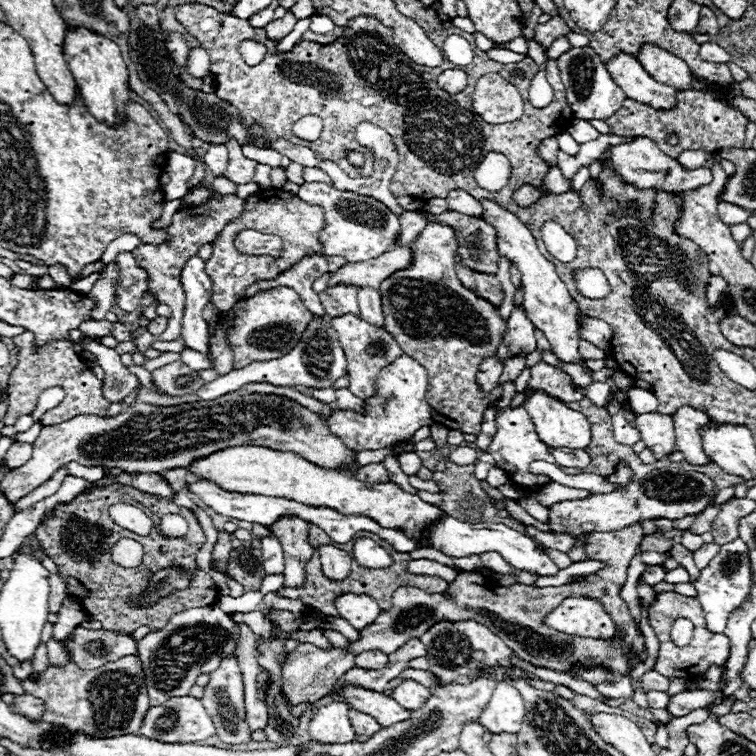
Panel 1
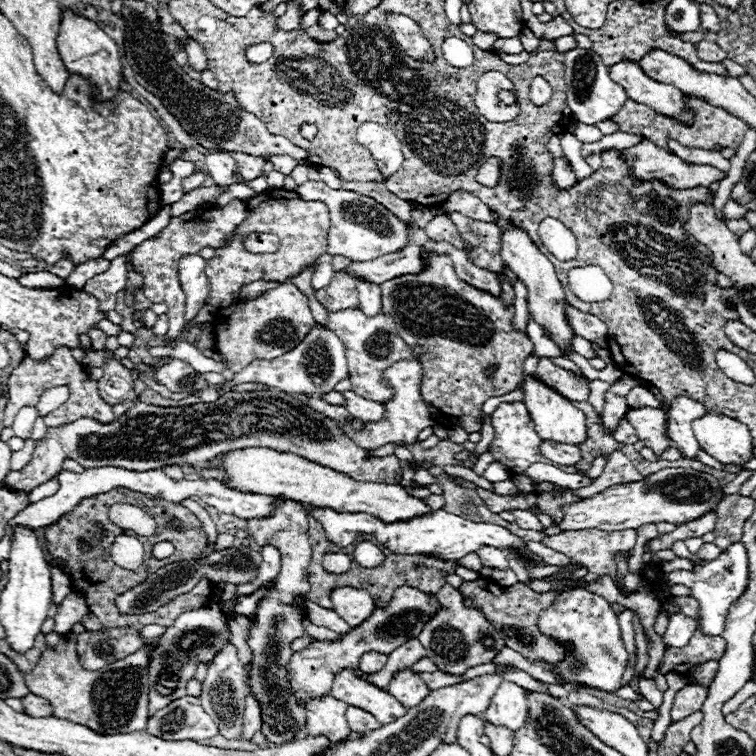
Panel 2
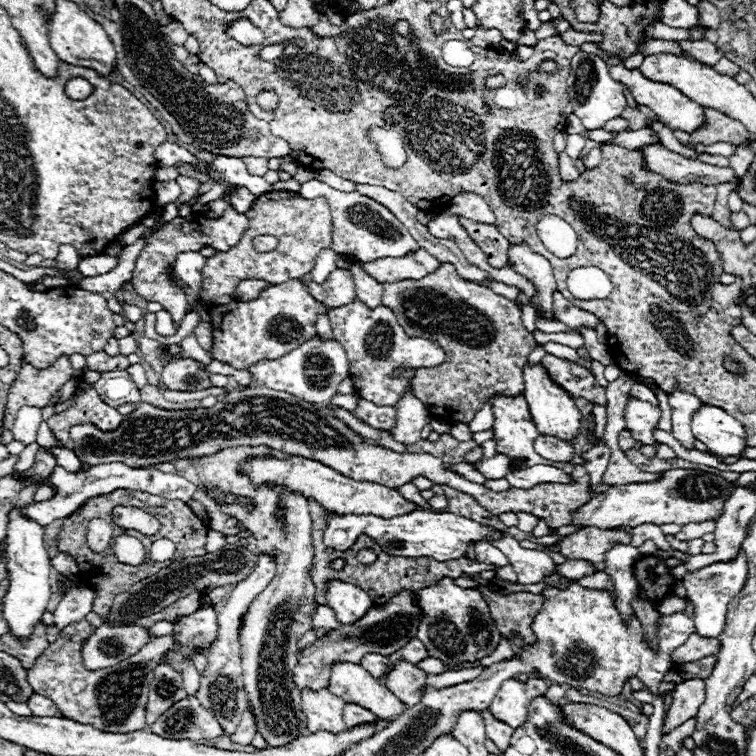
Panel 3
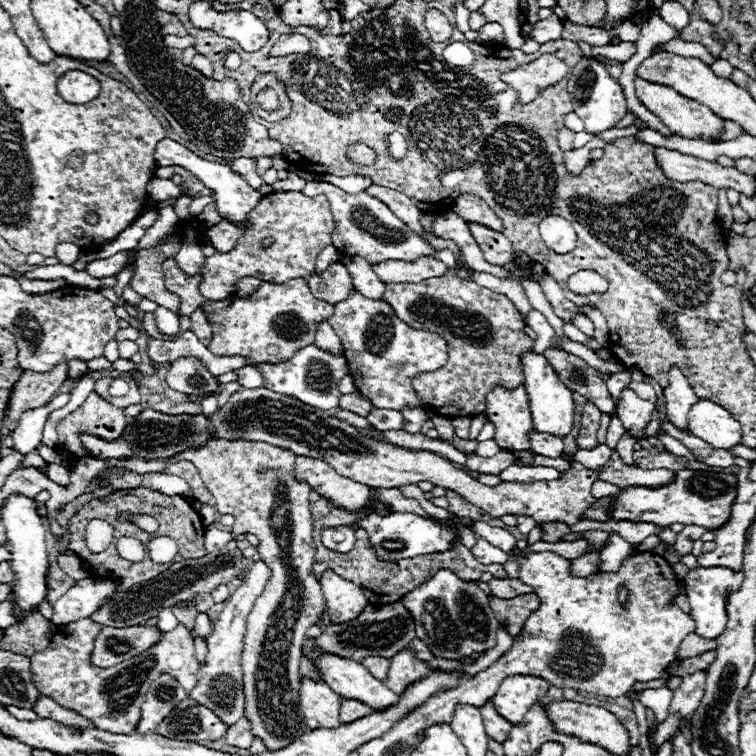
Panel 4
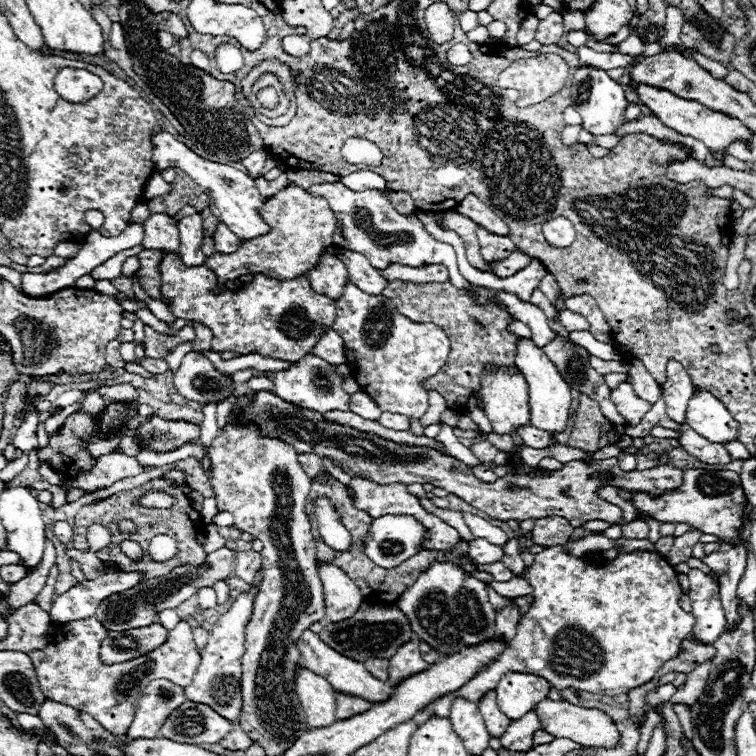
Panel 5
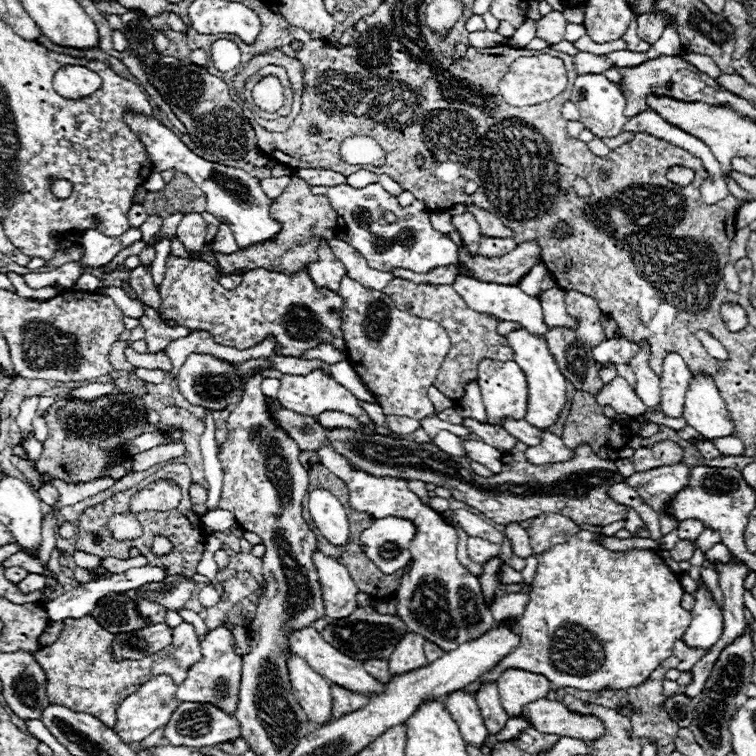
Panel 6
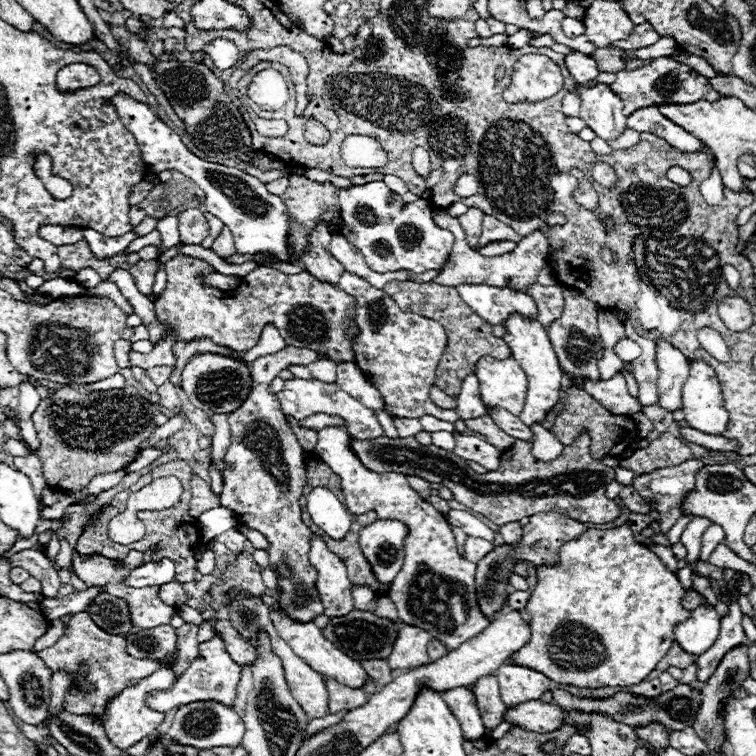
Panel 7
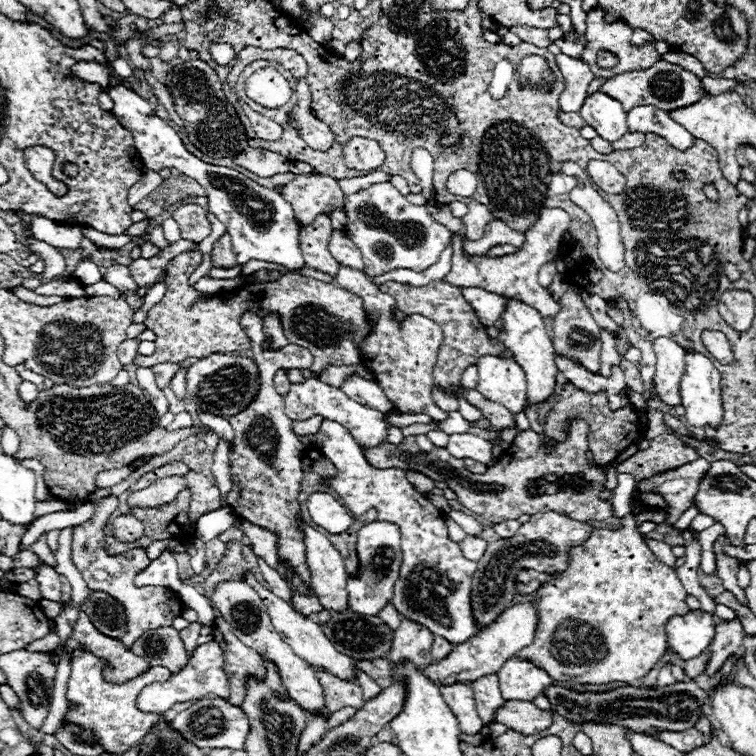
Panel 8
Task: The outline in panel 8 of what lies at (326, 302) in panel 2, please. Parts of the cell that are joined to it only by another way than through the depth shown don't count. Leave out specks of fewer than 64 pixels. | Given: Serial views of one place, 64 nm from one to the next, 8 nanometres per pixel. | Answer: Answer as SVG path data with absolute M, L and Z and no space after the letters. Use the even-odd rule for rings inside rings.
M320 214L312 226L300 230L300 250L304 256L304 264L318 272L326 272L328 276L336 278L336 268L340 264L328 252L328 238L332 234L332 224L326 214Z

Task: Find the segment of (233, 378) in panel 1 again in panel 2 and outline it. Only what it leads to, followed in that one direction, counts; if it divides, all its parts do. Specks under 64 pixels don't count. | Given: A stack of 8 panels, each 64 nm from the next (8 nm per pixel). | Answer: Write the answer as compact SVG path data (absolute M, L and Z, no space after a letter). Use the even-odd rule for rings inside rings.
M314 326L306 338L300 342L300 346L296 346L294 350L286 352L280 358L274 360L254 360L252 364L248 364L242 372L234 374L234 378L230 382L224 382L220 386L206 386L204 390L200 390L200 398L202 402L214 402L218 400L218 388L226 388L226 386L238 386L244 382L256 382L256 384L266 384L270 388L278 388L282 392L288 394L326 394L330 390L334 390L334 386L342 380L348 378L348 364L346 364L346 354L344 354L344 346L338 340L338 336L322 326Z

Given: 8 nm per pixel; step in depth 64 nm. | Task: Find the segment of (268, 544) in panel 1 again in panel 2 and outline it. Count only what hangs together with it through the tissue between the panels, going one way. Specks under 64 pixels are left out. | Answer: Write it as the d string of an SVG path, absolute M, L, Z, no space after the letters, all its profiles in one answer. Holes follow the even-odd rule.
M264 546L260 550L262 554L262 564L260 564L260 570L258 570L258 576L254 578L252 584L242 584L238 586L238 590L234 592L234 596L240 596L240 594L252 594L254 590L258 590L264 582L272 580L278 576L280 572L280 552L274 548L274 546Z

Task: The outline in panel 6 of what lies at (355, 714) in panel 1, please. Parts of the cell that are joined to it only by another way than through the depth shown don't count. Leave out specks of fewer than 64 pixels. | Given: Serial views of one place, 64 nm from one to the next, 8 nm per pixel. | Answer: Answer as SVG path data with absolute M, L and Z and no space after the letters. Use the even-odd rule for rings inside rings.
M332 684L332 714L334 714L334 718L350 714L352 710L358 710L360 706L366 706L366 704L368 704L366 696Z

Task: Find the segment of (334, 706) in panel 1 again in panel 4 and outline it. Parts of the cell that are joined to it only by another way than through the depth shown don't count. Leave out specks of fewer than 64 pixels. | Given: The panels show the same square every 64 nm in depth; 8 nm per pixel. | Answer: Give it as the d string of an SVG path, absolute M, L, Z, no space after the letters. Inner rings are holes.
M308 678L300 684L300 710L306 724L314 730L320 726L340 726L340 696L328 688L326 682L312 682Z

